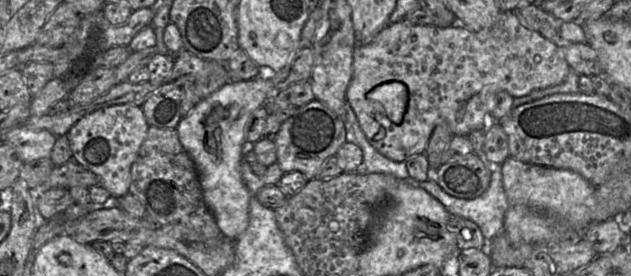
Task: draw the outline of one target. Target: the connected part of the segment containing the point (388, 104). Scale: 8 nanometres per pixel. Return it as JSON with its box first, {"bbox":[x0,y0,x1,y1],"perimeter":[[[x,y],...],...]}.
{"bbox":[367,82,408,124],"perimeter":[[[386,82],[371,90],[367,99],[372,103],[381,104],[386,116],[393,123],[399,124],[407,110],[408,89],[402,82]]]}

